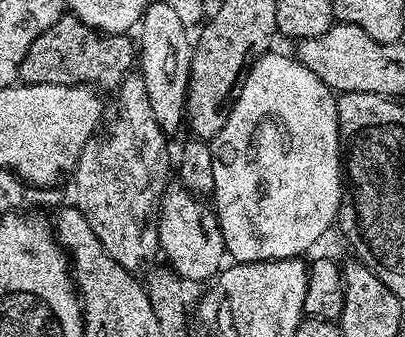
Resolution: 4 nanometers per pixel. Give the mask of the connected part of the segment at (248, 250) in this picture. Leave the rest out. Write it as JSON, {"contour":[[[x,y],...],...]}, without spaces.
{"contour":[[[272,50],[265,56],[260,56],[256,64],[250,68],[243,83],[241,94],[229,114],[229,122],[221,126],[221,134],[210,141],[213,154],[213,207],[219,217],[219,225],[223,231],[223,246],[226,255],[232,261],[261,262],[262,260],[284,260],[294,256],[302,257],[327,231],[339,212],[339,203],[345,200],[345,172],[341,167],[341,141],[339,138],[339,106],[336,93],[331,91],[313,70],[309,70],[294,55],[282,56],[278,50]]]}

